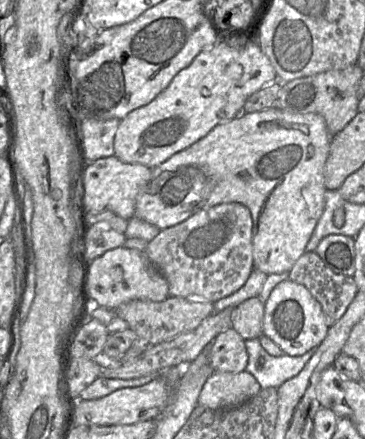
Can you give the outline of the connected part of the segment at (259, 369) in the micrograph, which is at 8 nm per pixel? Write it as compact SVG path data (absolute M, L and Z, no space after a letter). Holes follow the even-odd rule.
M259 338L245 340L248 353L248 363L245 368L258 381L261 389L270 387L278 388L286 380L297 375L313 355L315 349L311 349L300 356L282 354L270 355L261 345ZM264 358L262 366L258 359Z

